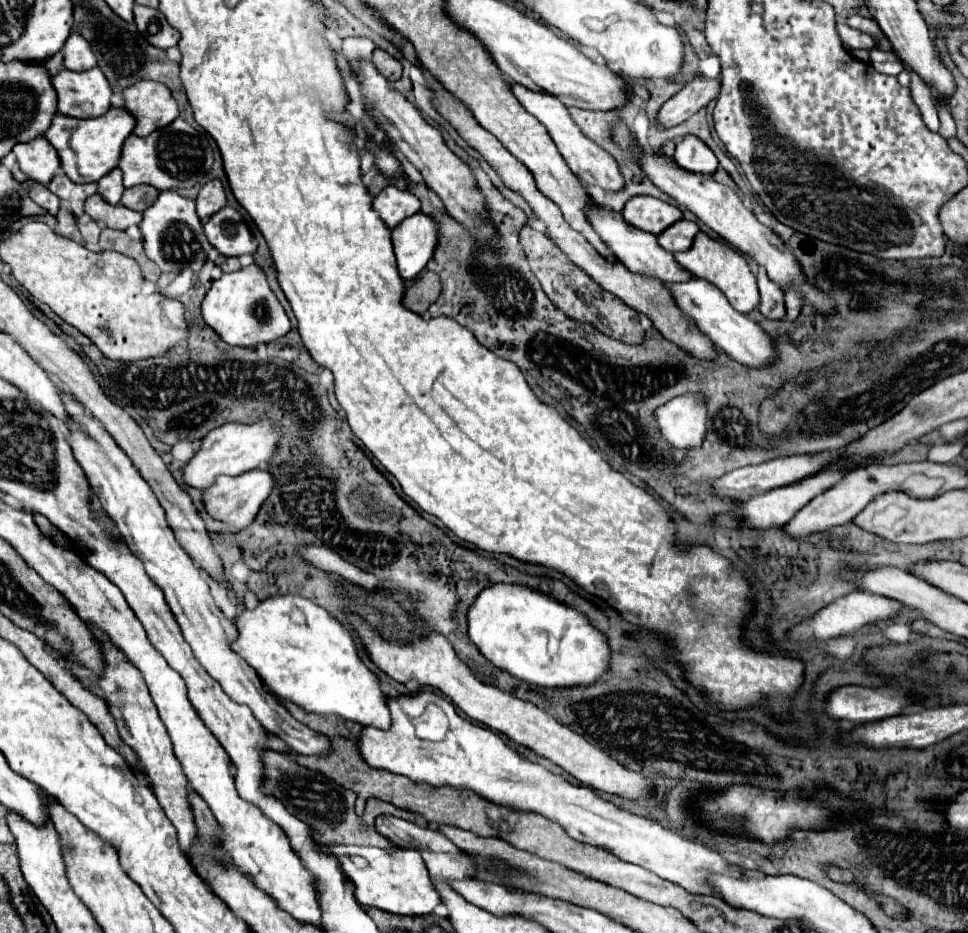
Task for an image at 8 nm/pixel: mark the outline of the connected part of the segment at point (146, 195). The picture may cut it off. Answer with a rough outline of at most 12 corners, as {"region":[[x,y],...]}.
{"region":[[151,185],[125,189],[121,203],[145,211],[159,197]]}

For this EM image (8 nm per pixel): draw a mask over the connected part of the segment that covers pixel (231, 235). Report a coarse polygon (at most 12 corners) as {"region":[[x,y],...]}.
{"region":[[229,205],[209,217],[205,235],[227,257],[257,251],[241,213]]}

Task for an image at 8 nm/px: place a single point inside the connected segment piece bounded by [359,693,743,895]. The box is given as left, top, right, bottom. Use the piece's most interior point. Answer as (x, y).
(470, 756)

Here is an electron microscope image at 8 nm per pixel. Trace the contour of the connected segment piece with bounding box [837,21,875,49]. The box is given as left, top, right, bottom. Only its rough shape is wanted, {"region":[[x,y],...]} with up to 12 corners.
{"region":[[847,23],[837,33],[851,49],[873,49],[875,41]]}

